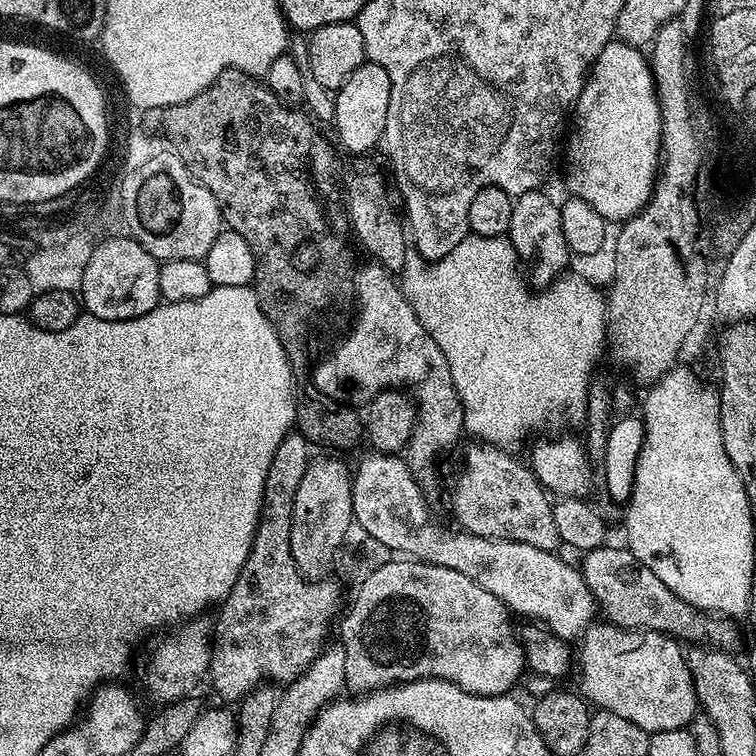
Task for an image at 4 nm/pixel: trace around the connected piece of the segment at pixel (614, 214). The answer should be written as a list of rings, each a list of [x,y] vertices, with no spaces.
[[[619,38],[613,39],[598,54],[598,58],[593,62],[589,71],[588,78],[584,82],[584,89],[580,92],[580,97],[576,99],[574,113],[576,117],[571,117],[570,128],[572,124],[572,133],[567,133],[566,144],[568,140],[568,188],[573,197],[590,202],[598,214],[604,216],[605,221],[625,222],[631,219],[637,212],[642,211],[644,205],[651,198],[652,187],[656,182],[658,169],[661,165],[660,149],[660,131],[662,130],[662,114],[660,113],[659,98],[656,95],[656,86],[652,76],[652,66],[649,64],[649,57],[641,49],[631,48],[629,44],[623,44]]]

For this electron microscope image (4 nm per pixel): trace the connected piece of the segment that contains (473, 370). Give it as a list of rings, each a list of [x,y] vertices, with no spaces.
[[[469,234],[464,237],[462,242],[458,242],[458,246],[447,249],[443,253],[444,257],[437,264],[424,264],[423,258],[414,251],[416,250],[408,250],[405,254],[404,267],[398,276],[398,287],[403,292],[408,305],[414,310],[418,322],[422,322],[426,334],[430,334],[430,338],[434,338],[434,342],[438,342],[438,350],[442,350],[442,354],[446,358],[450,378],[454,382],[454,390],[458,394],[460,405],[464,411],[464,432],[467,435],[476,436],[472,438],[477,441],[505,450],[512,450],[515,449],[515,444],[522,443],[531,432],[536,432],[539,428],[546,427],[547,424],[558,423],[567,412],[572,420],[580,422],[585,419],[588,386],[594,376],[592,367],[596,364],[596,355],[599,354],[600,348],[602,352],[606,344],[605,302],[600,296],[600,288],[597,285],[592,285],[590,281],[583,280],[580,276],[561,274],[555,277],[551,284],[547,285],[546,290],[528,292],[529,285],[527,283],[524,285],[520,281],[520,272],[516,269],[518,257],[516,251],[512,248],[512,241],[504,236]]]

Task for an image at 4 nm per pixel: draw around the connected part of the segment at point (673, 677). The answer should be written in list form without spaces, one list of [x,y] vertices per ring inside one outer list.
[[[600,623],[589,625],[579,641],[576,660],[581,695],[595,707],[619,714],[649,734],[687,727],[697,715],[698,697],[681,645],[654,630]]]

